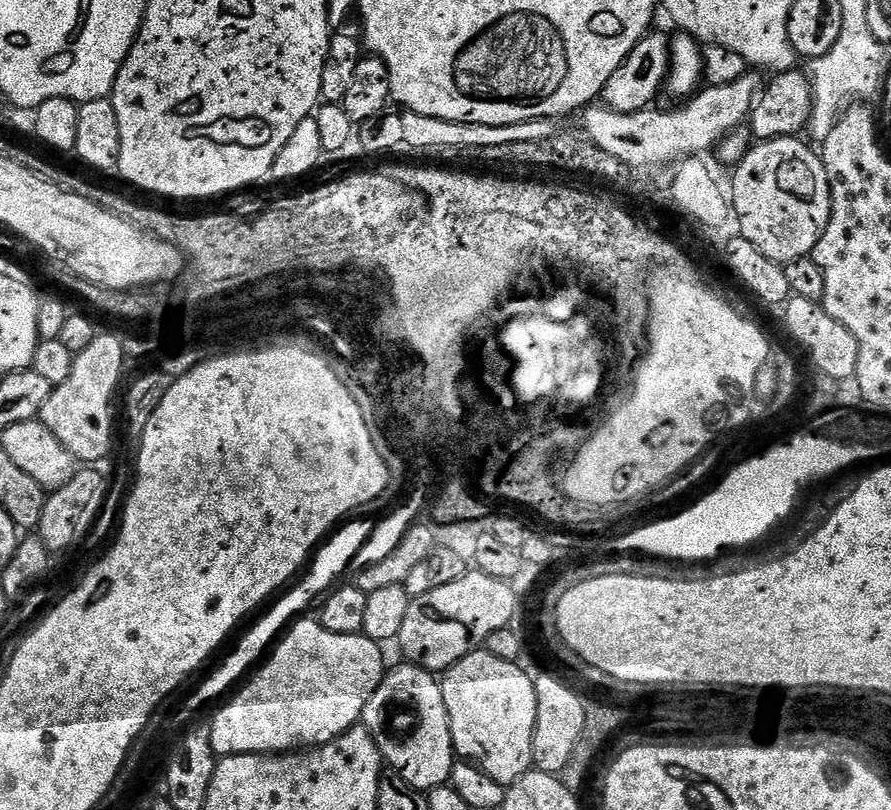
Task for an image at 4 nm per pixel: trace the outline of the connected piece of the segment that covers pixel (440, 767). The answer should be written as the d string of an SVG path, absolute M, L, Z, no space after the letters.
M419 664L401 665L385 675L370 702L366 702L362 727L374 738L381 761L387 767L389 764L392 767L389 769L402 782L426 794L451 781L452 767L458 763L458 757L441 681Z

